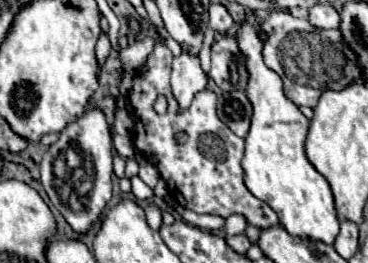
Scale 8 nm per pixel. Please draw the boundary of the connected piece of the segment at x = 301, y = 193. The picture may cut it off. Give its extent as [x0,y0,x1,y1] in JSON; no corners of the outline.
[235,16,339,244]

